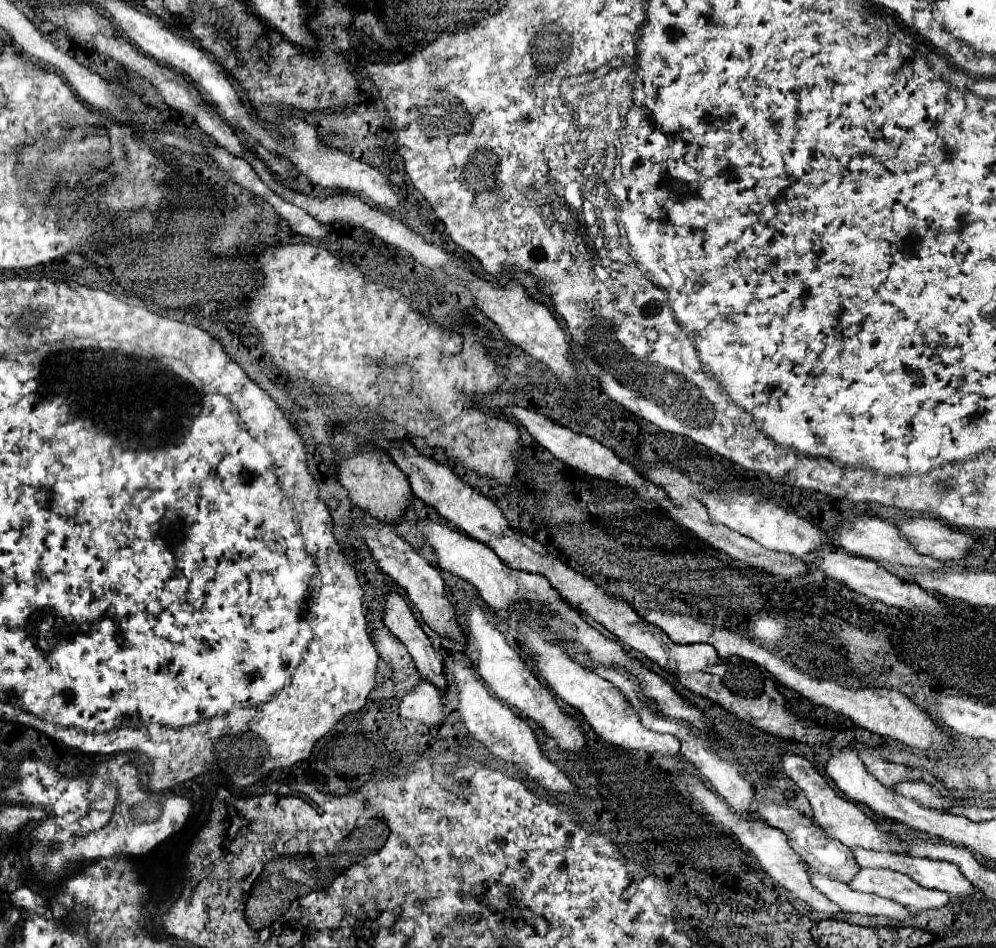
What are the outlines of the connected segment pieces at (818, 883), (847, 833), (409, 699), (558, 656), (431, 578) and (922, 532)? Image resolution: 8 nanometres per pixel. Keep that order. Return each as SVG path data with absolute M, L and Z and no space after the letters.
M811 869L811 881L825 897L835 901L843 911L861 913L861 915L873 915L873 917L889 917L889 919L899 921L899 923L913 917L913 913L907 907L903 907L903 905L899 905L899 903L895 903L891 899L871 895L871 893L853 891L847 883L833 881L833 879L825 877L825 875L819 875L813 869Z
M783 755L781 763L783 763L785 773L805 791L805 795L807 795L811 807L813 807L813 815L815 815L817 825L829 837L841 841L847 847L861 847L861 849L871 849L871 851L889 851L889 853L899 853L899 855L909 853L909 845L905 845L905 841L901 841L893 833L885 833L885 831L877 829L873 819L869 819L855 803L851 803L849 799L839 797L807 759L803 759L799 755Z
M421 681L419 687L401 699L399 715L427 727L439 727L445 721L439 689L427 681Z
M521 625L519 633L533 647L533 653L535 653L533 657L535 657L535 663L537 663L539 677L551 687L551 691L559 699L573 705L607 745L623 747L623 749L643 749L643 751L659 753L659 755L665 755L665 757L677 757L679 755L679 747L681 747L679 739L673 737L673 735L661 735L661 733L653 733L653 731L645 729L639 721L637 711L633 709L629 699L617 687L613 687L609 681L599 677L595 671L577 665L571 657L567 657L561 651L561 647L545 641L535 629Z
M363 525L361 527L365 539L367 539L367 547L371 549L375 561L379 563L379 567L393 577L393 581L401 587L407 589L407 595L409 599L415 603L415 607L421 611L421 617L423 621L439 635L439 637L445 637L445 639L451 639L455 643L461 643L461 645L467 645L467 637L463 633L463 629L459 627L459 621L457 621L457 611L453 609L451 601L447 599L445 595L445 587L443 587L443 579L441 579L441 573L431 567L419 553L415 553L411 549L409 543L405 543L391 527L383 525L381 529L373 527L373 525Z
M907 519L899 521L897 527L905 537L909 537L917 551L933 555L941 561L965 559L975 545L971 535L961 533L959 529L951 529L939 519Z

